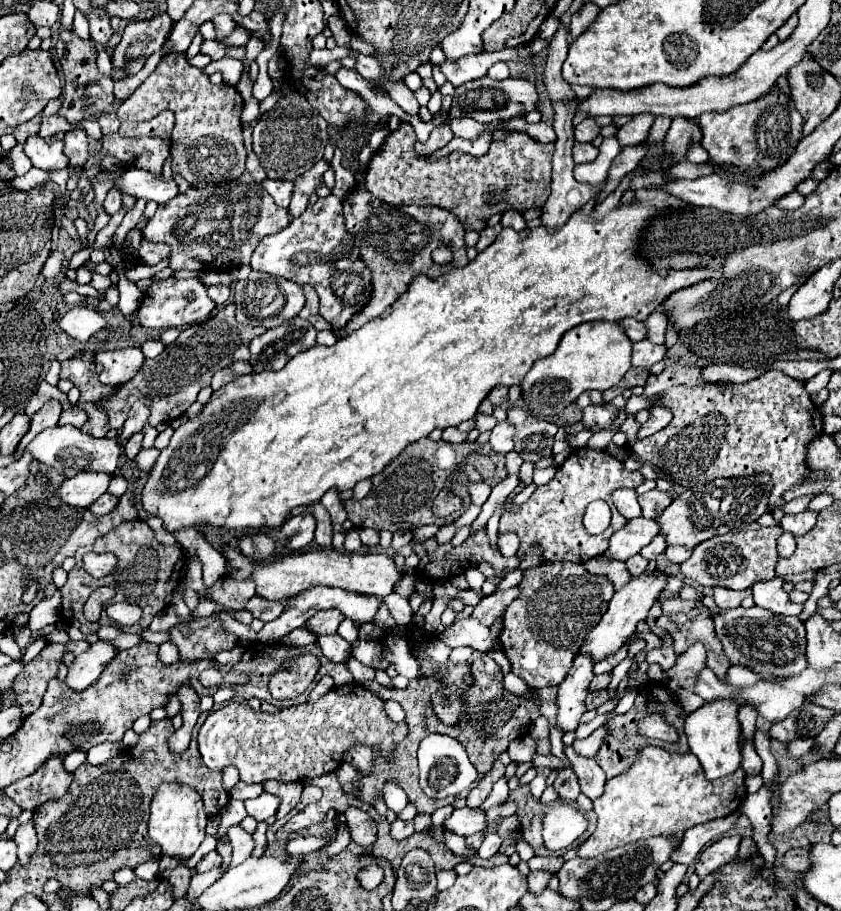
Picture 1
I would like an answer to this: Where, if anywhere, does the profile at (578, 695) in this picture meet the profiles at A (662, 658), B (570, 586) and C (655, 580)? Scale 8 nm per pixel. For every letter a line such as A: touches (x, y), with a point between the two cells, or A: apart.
A: apart
B: touches (568, 670)
C: touches (588, 656)

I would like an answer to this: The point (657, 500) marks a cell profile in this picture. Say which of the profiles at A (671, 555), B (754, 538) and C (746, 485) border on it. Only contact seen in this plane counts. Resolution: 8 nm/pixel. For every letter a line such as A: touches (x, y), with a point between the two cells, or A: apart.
A: apart
B: apart
C: touches (663, 510)

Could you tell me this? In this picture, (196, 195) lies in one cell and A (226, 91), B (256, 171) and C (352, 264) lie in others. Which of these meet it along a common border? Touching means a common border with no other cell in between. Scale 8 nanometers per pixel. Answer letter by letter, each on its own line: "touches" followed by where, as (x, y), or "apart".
A: touches (221, 184)
B: touches (253, 177)
C: touches (267, 236)

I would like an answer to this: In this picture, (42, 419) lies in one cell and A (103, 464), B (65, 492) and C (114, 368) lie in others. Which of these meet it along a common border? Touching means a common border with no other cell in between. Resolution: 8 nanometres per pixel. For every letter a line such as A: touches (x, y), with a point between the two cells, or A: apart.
A: touches (38, 433)
B: apart
C: apart

